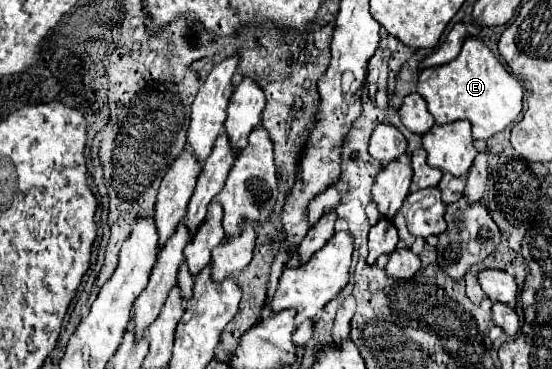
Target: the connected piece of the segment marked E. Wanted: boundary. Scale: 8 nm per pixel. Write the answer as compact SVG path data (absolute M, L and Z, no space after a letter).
M474 36L464 42L462 52L446 66L422 70L416 92L428 102L428 110L436 124L470 120L474 140L486 140L510 126L522 112L524 96L522 84L502 66L494 52Z

